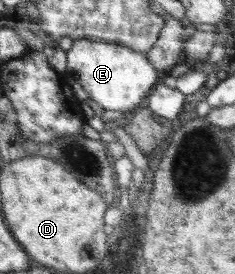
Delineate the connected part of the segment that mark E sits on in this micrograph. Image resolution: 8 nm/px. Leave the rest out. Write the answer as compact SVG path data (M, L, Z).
M80 39L73 41L71 48L66 51L66 57L66 74L76 76L78 84L88 94L88 99L91 98L106 111L133 112L134 106L143 102L144 98L147 98L146 94L158 82L158 68L154 67L154 63L150 61L146 53L129 49L126 45L103 40Z

